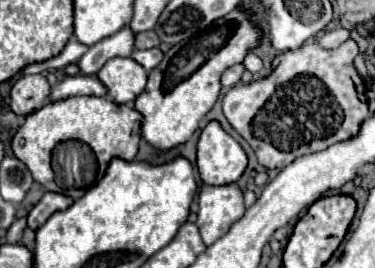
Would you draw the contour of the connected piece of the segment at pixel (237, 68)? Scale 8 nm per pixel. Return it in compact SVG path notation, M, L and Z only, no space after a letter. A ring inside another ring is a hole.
M233 65L233 67L229 67L229 69L223 73L223 77L221 77L221 85L223 85L225 89L229 89L229 87L237 85L237 83L241 81L243 71L245 71L245 67L243 67L243 65Z

